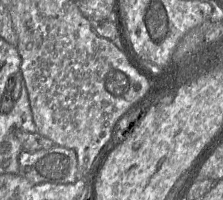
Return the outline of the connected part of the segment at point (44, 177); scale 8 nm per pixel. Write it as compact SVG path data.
M58 145L36 152L23 150L19 155L19 175L33 183L75 183L77 166L76 152Z

